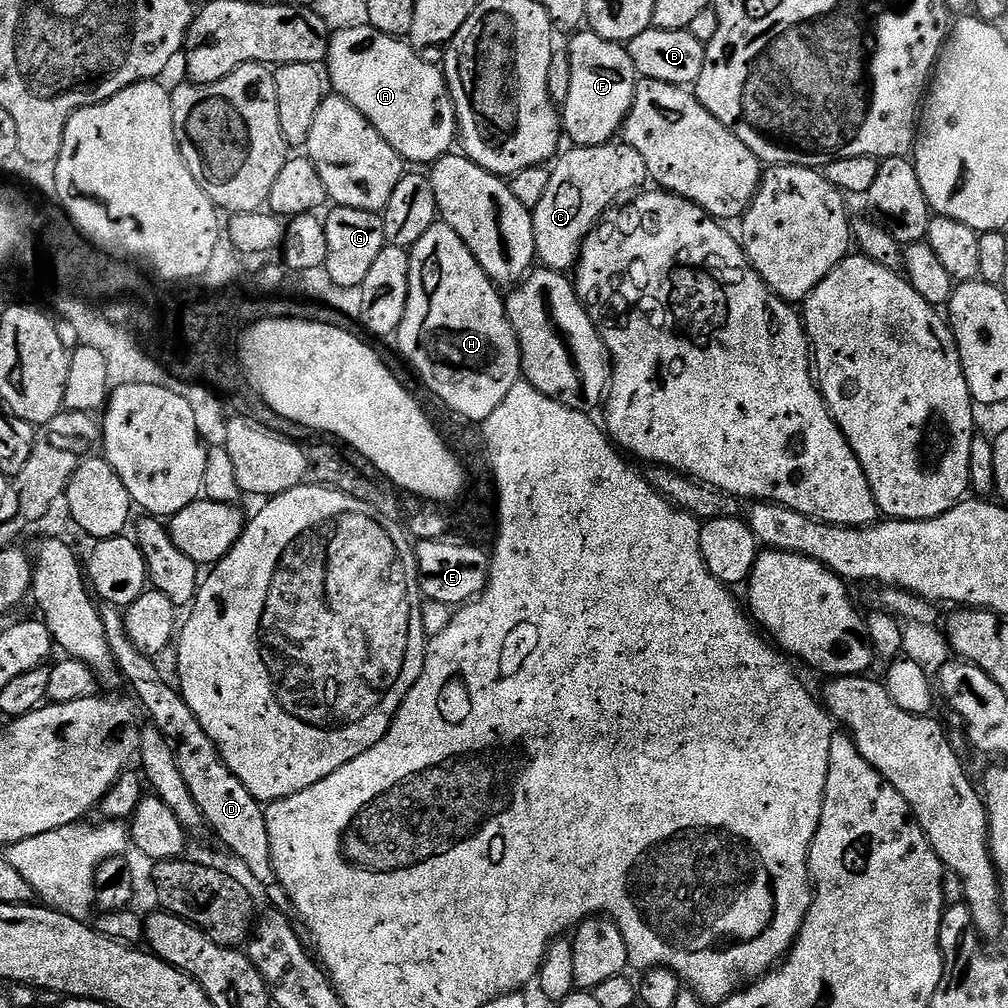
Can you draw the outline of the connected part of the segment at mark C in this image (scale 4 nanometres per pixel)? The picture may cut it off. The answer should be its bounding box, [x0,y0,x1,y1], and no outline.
[531,142,650,274]

